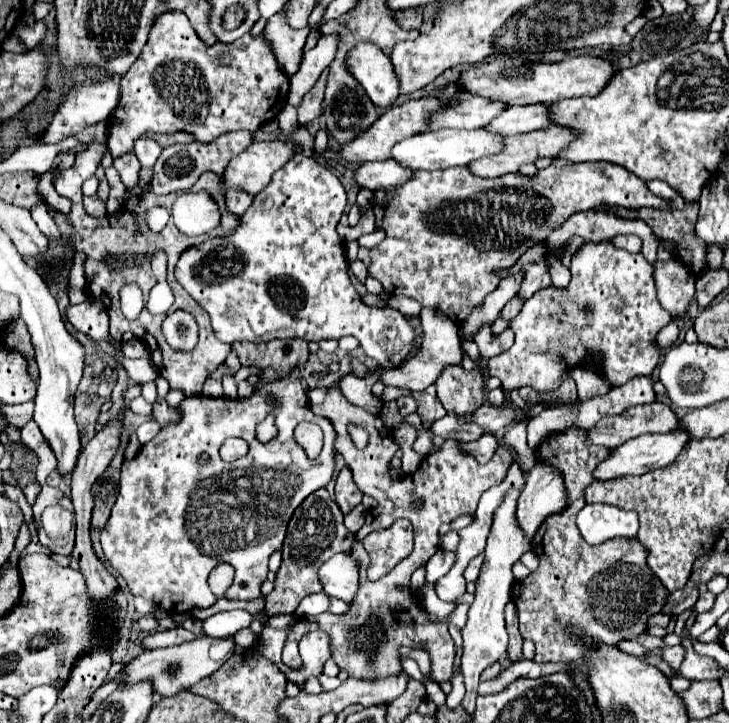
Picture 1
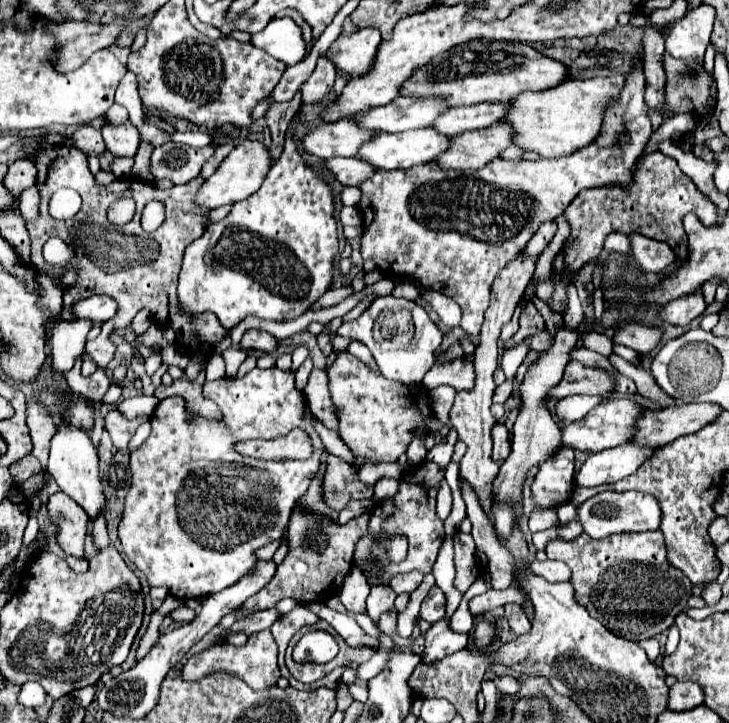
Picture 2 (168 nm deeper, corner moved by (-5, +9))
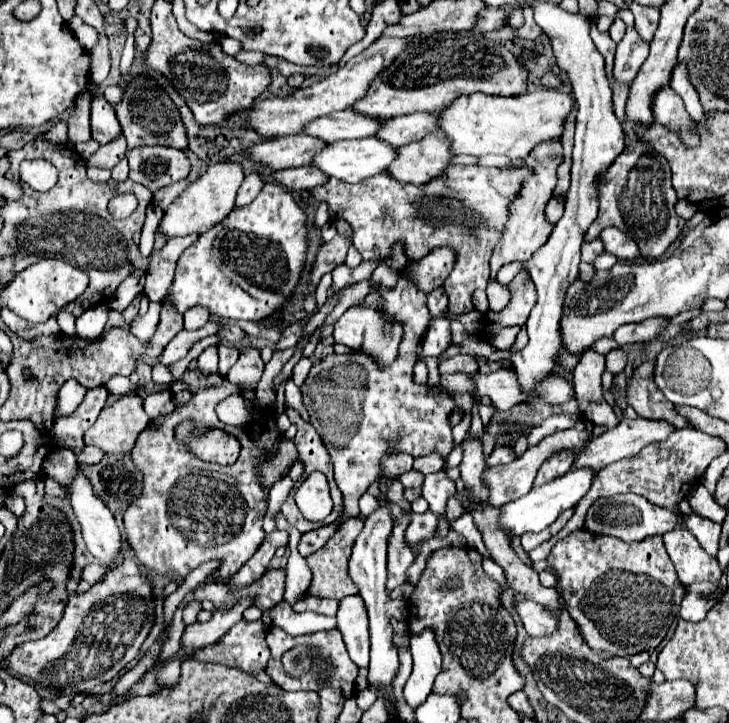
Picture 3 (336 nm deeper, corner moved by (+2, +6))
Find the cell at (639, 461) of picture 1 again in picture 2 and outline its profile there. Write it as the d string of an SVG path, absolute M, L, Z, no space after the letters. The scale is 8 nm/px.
M630 442L616 446L614 450L602 450L602 454L592 454L574 474L572 488L590 488L600 484L612 484L630 476L652 450L642 450Z

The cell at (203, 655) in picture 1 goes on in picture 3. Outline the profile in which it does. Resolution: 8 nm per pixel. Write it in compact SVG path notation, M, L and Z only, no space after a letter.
M283 601L277 607L269 609L261 617L263 625L279 627L289 635L303 635L315 631L331 630L336 627L336 617L315 615L315 613L295 613L293 607Z

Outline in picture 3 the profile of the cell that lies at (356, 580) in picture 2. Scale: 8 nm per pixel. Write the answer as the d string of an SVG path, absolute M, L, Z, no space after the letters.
M359 595L343 597L337 611L337 629L343 635L351 659L359 667L369 665L369 627L367 609Z

